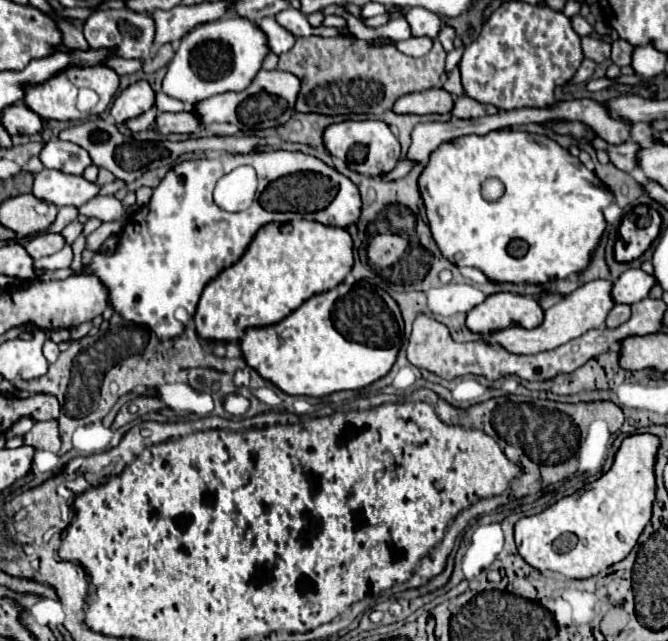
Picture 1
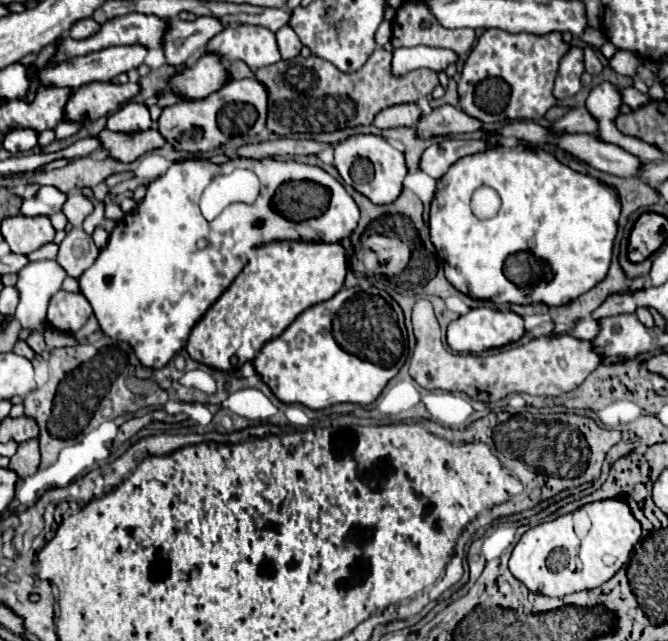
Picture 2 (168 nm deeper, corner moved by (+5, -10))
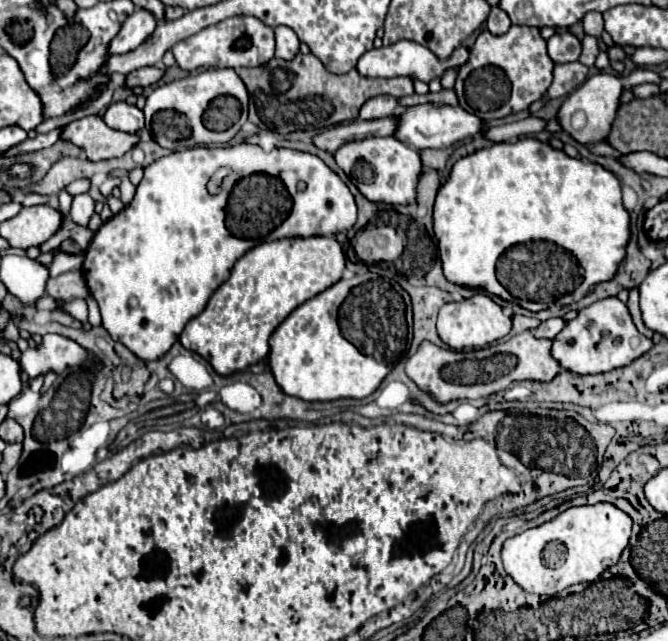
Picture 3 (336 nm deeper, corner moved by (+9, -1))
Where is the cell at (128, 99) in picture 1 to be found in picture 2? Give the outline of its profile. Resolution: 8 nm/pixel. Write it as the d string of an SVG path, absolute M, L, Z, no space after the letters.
M128 102L120 110L116 110L112 116L108 116L108 128L112 132L140 132L148 130L152 126L150 112L146 104L140 102Z

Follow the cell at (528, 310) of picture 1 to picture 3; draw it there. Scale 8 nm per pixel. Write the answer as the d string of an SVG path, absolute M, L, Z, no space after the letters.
M474 295L470 299L464 299L460 303L446 303L442 305L440 313L438 313L438 335L440 339L456 349L456 351L470 351L470 349L480 349L486 347L502 337L506 337L510 333L512 327L512 319L508 315L504 315L502 307L496 305L488 295Z

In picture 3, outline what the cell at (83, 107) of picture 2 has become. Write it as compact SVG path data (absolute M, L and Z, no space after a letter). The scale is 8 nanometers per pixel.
M142 67L142 69L132 71L128 75L126 85L128 87L136 87L136 85L138 87L150 87L150 85L158 83L162 79L162 75L164 75L164 69L162 67Z

